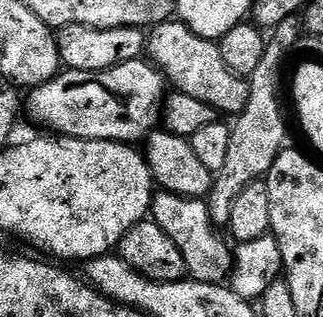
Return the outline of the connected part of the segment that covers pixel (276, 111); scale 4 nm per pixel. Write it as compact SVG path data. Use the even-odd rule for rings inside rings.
M294 16L283 20L283 24L272 27L265 43L263 60L255 67L255 72L248 75L249 99L247 108L236 115L231 126L231 148L223 168L219 168L213 180L213 187L208 192L209 215L214 226L228 227L231 212L235 209L235 200L239 192L252 182L262 181L275 164L275 160L286 149L285 142L285 114L281 111L281 65L289 54L289 49L300 40L303 35L303 22Z

